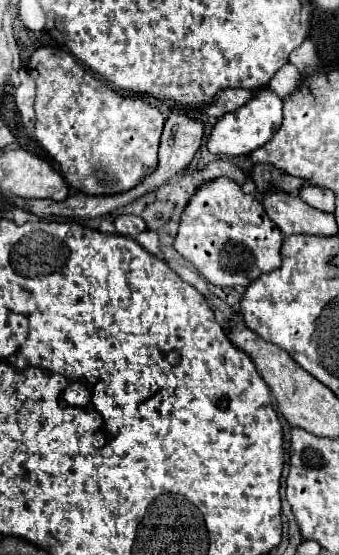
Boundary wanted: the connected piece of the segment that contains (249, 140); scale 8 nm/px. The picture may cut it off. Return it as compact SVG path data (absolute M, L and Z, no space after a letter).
M268 85L258 89L258 97L250 99L248 105L242 109L236 109L236 113L226 113L222 119L212 127L212 133L208 137L208 151L214 155L246 155L266 141L272 139L272 135L280 129L282 125L282 99L268 89Z

